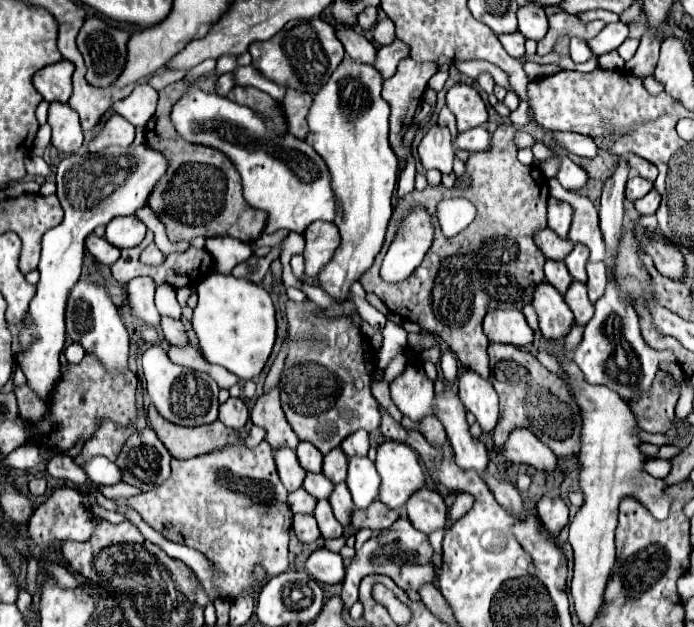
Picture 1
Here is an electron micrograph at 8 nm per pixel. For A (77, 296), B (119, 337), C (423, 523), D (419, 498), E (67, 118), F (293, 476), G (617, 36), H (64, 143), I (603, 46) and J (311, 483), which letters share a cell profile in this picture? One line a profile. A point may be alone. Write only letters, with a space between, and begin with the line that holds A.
A B
C D
E H
F
G I
J

